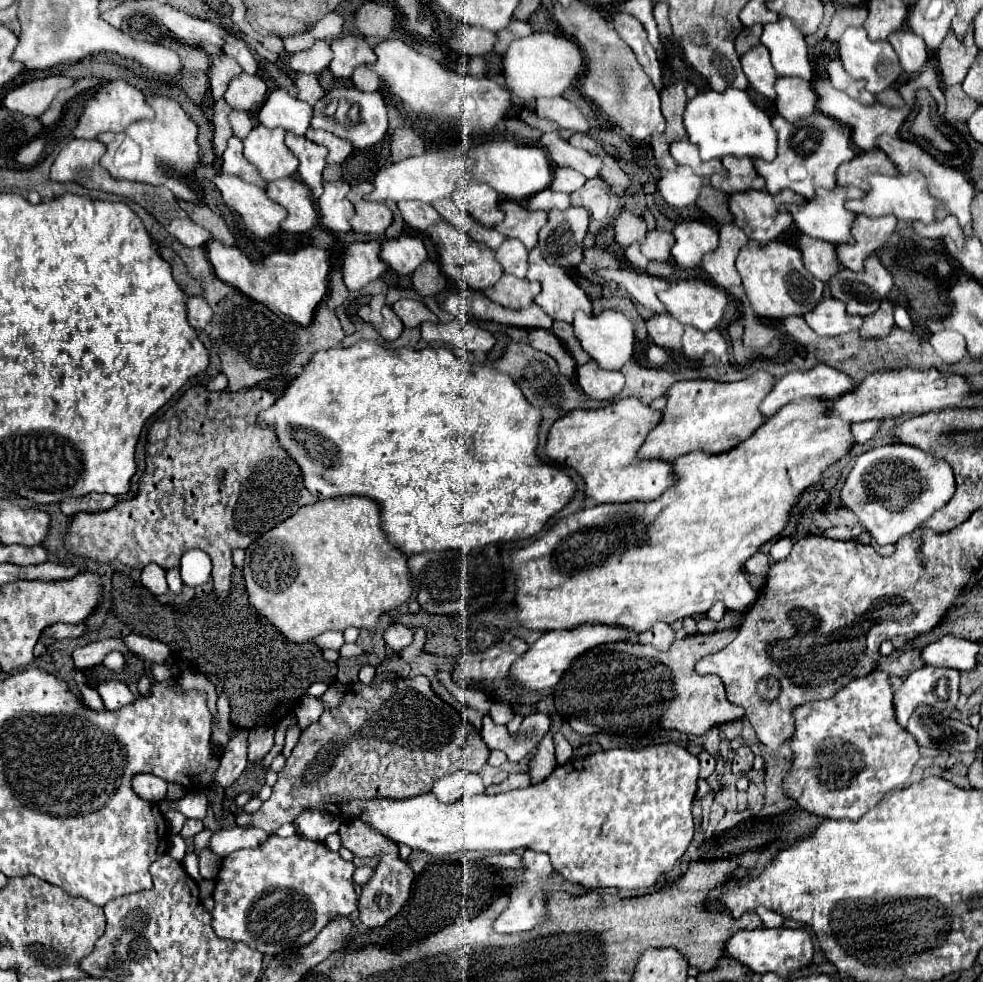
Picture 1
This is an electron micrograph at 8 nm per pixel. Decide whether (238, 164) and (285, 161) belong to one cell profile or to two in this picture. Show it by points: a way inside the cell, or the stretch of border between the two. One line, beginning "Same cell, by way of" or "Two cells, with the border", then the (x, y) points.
Two cells, with the border (243, 141), (245, 158), (257, 167), (261, 178), (266, 183)

